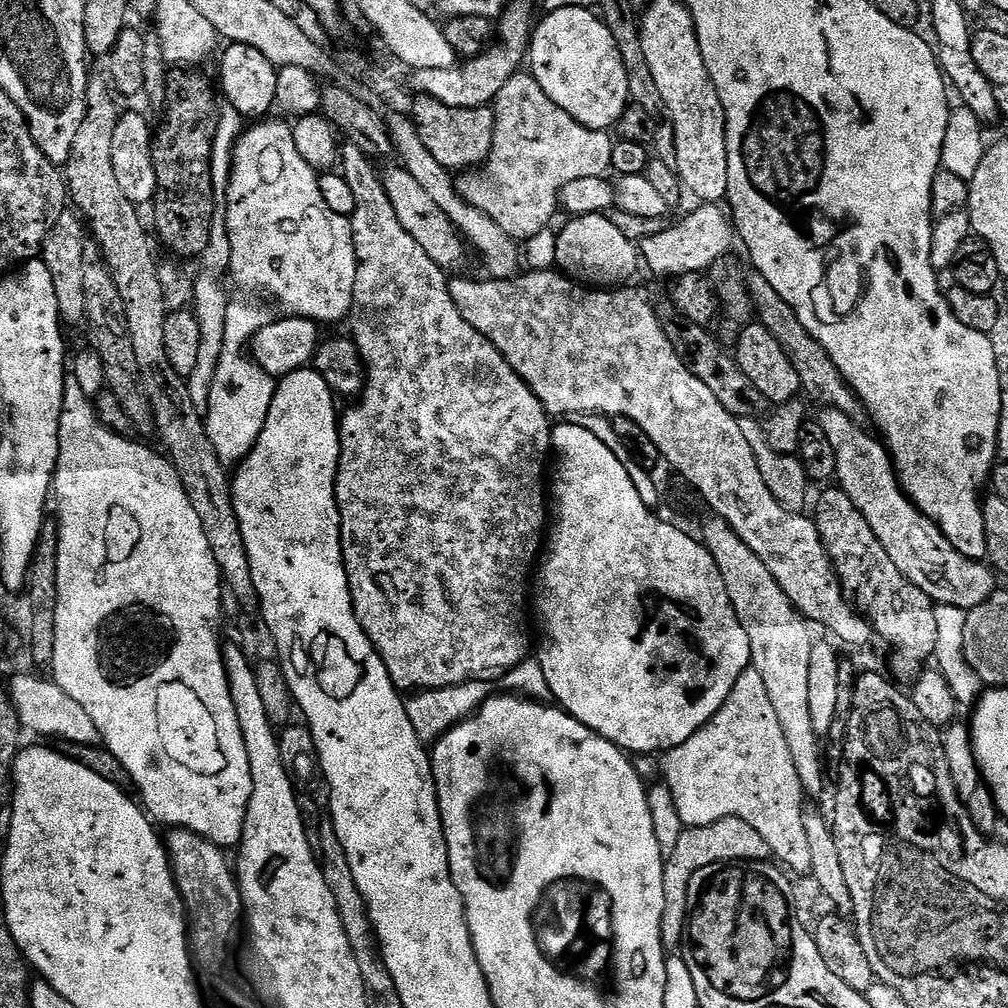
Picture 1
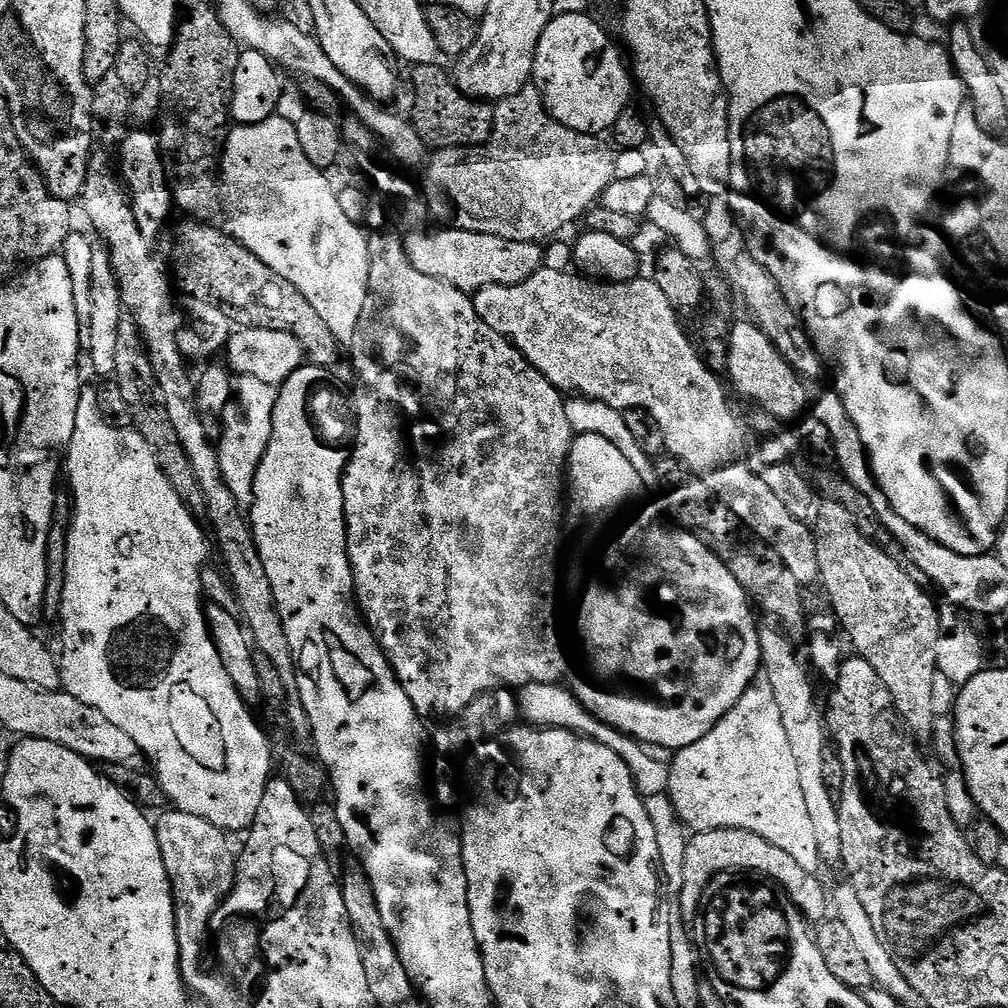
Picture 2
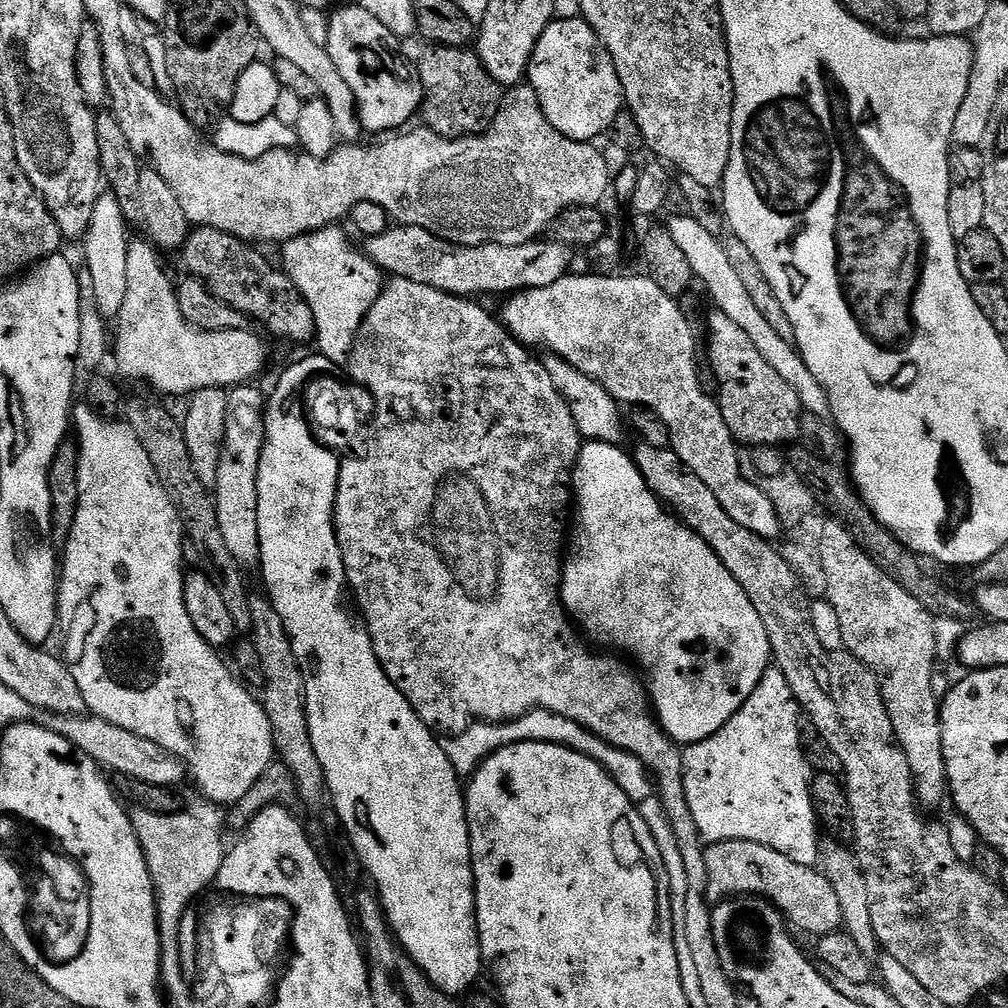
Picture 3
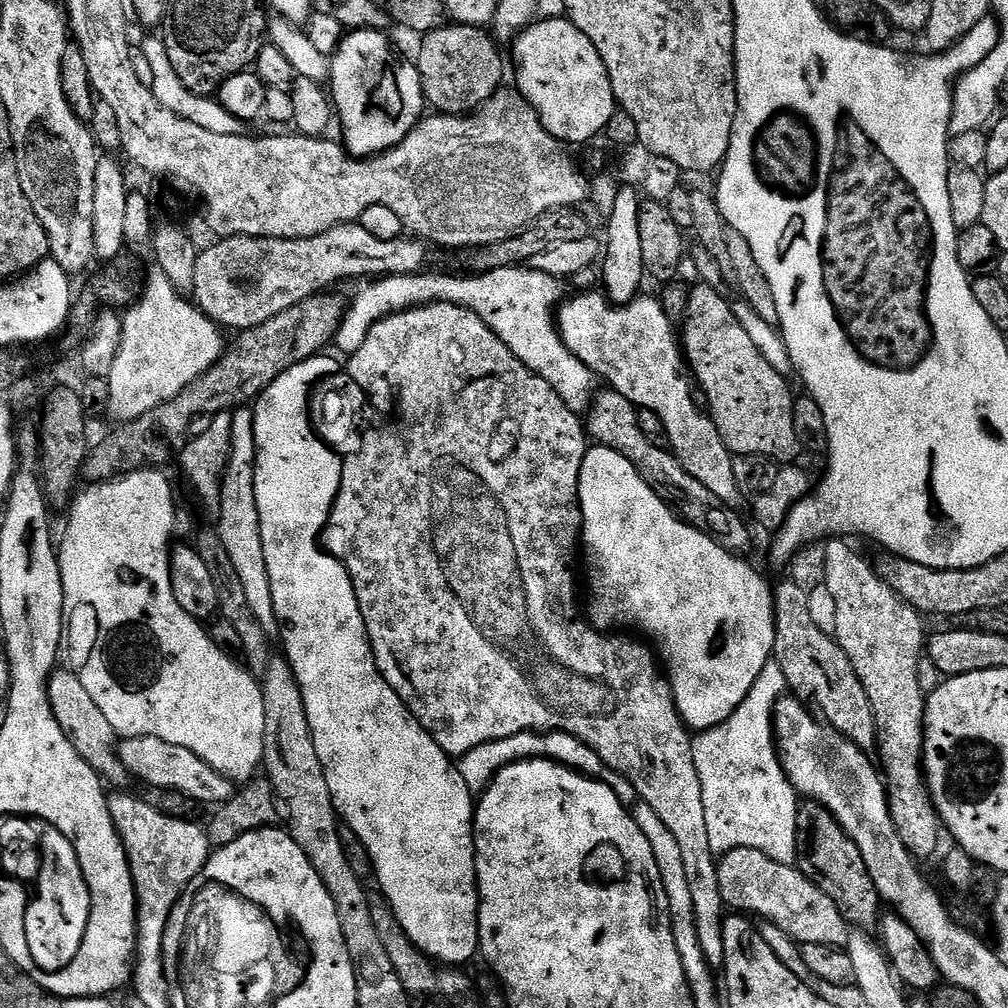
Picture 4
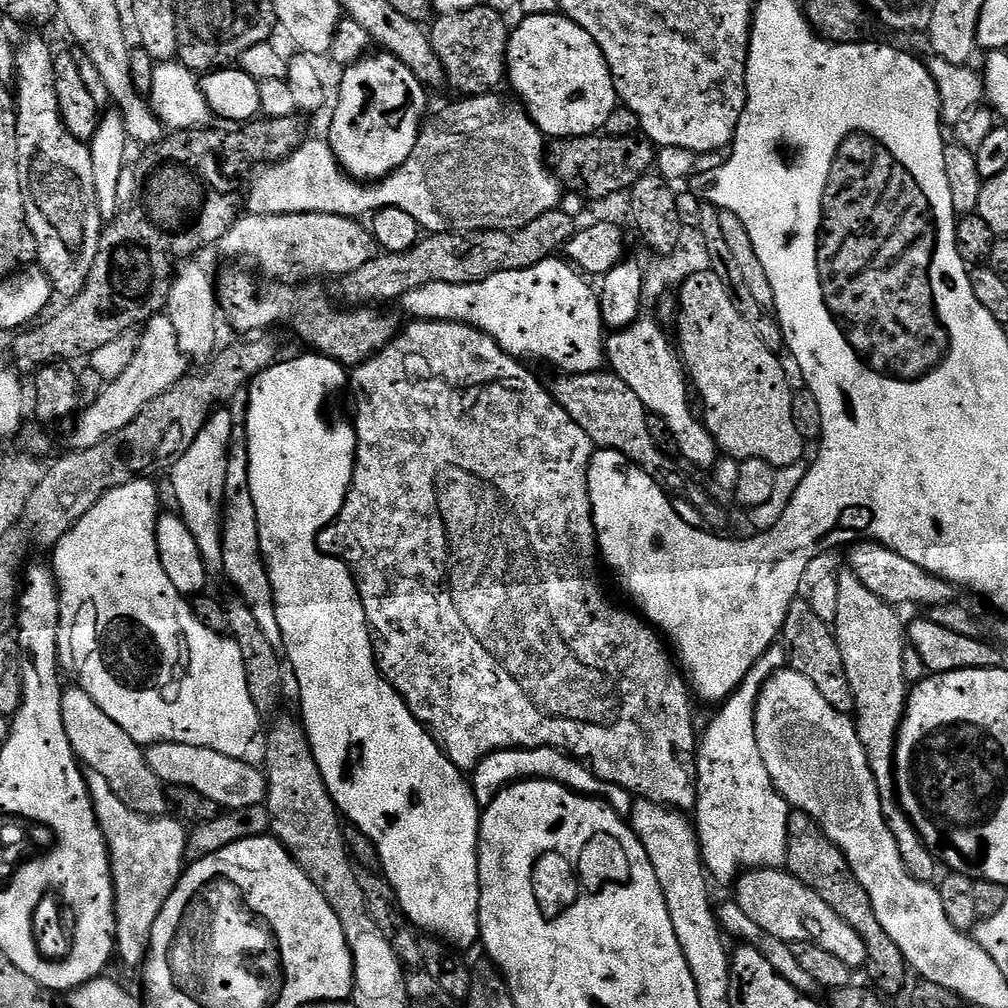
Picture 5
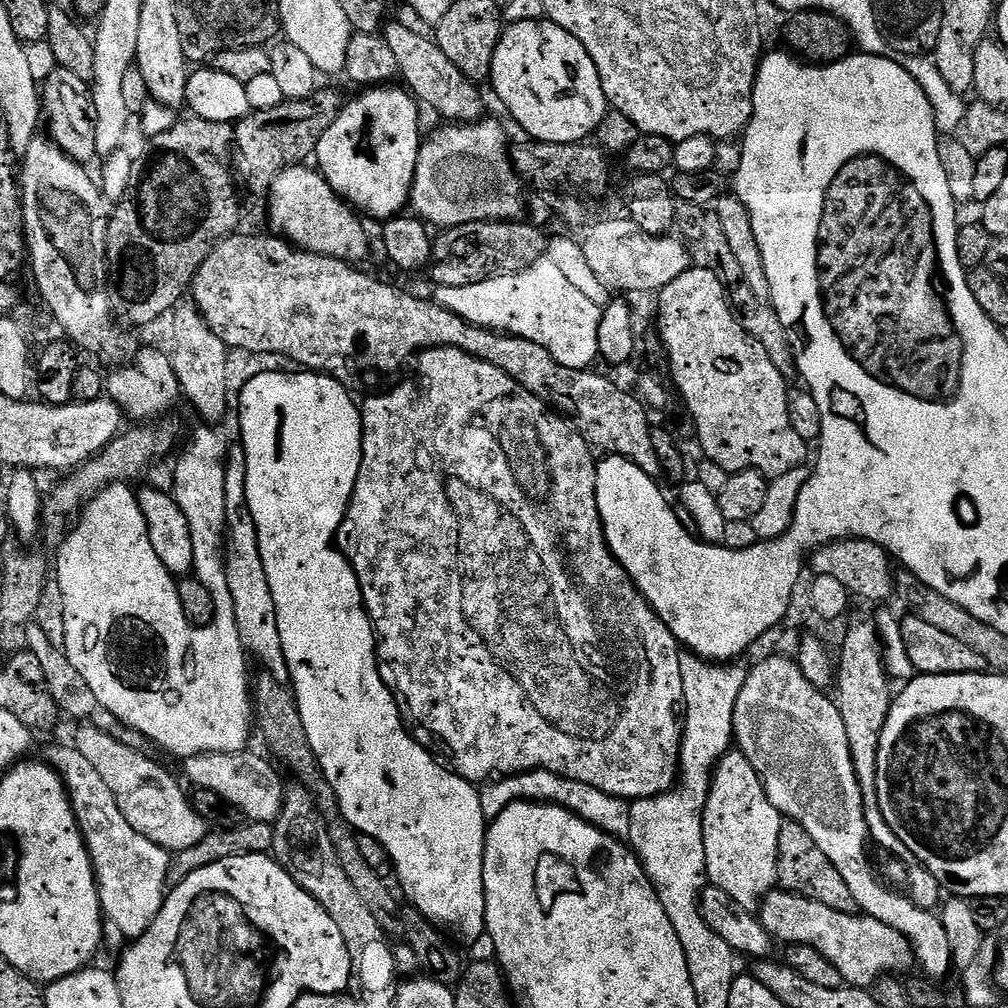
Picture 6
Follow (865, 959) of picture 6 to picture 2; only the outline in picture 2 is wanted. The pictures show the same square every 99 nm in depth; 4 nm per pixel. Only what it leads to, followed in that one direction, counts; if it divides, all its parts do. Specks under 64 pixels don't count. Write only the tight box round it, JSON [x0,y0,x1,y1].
[680,828,830,922]

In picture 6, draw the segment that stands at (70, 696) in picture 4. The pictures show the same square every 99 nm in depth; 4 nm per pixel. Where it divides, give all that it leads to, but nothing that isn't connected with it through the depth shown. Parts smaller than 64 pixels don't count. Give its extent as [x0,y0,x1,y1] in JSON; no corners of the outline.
[74,726,210,854]

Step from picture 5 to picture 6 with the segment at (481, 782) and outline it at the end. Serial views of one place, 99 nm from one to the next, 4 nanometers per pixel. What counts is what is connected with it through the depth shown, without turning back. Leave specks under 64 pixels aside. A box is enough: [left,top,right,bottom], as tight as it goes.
[479,768,630,838]

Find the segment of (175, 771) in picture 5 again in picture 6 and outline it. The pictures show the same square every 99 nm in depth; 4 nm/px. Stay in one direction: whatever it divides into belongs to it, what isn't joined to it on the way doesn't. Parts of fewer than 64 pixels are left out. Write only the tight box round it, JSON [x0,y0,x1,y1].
[183,750,286,824]

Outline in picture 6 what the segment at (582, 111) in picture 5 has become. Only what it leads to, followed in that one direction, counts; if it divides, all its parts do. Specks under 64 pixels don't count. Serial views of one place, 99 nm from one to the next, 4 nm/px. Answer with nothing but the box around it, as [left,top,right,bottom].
[491,18,610,144]

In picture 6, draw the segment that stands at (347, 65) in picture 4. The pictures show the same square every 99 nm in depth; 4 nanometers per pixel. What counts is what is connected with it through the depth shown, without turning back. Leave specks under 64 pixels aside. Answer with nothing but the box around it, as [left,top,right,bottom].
[314,86,422,222]

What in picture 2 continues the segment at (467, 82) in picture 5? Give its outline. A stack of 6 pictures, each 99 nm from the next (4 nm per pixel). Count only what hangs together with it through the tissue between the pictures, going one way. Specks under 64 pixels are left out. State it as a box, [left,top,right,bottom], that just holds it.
[411,63,496,149]

